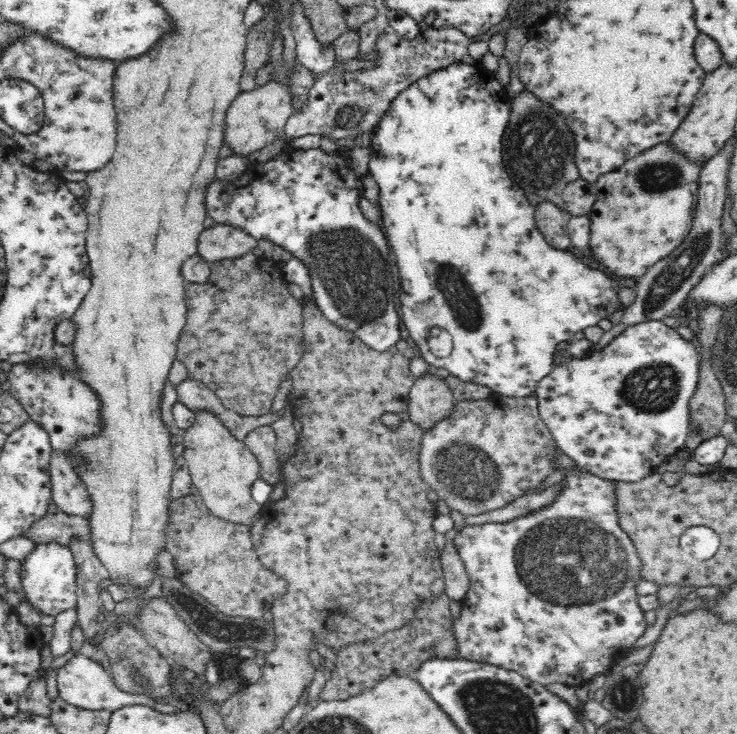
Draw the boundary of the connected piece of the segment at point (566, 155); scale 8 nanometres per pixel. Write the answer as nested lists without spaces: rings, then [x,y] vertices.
[[[524,89],[509,98],[509,105],[510,120],[501,140],[503,165],[509,177],[525,193],[542,196],[544,201],[553,202],[565,211],[561,192],[569,182],[580,179],[574,131],[565,122],[563,115],[552,107],[552,103],[546,104],[531,90]]]

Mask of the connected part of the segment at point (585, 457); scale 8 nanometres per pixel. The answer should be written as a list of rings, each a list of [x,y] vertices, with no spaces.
[[[658,320],[626,325],[616,340],[620,340],[616,350],[614,348],[610,350],[610,346],[608,346],[608,348],[602,348],[600,352],[594,352],[594,354],[590,352],[590,356],[586,356],[586,358],[572,357],[564,364],[558,364],[558,366],[554,364],[552,370],[547,372],[544,378],[541,378],[536,383],[533,394],[536,394],[536,400],[538,401],[538,414],[549,430],[555,446],[562,449],[569,458],[572,458],[572,461],[578,463],[581,468],[591,474],[596,474],[596,476],[607,480],[638,482],[642,478],[655,473],[658,467],[674,456],[675,452],[684,449],[685,440],[689,432],[688,426],[690,425],[689,402],[697,387],[699,356],[692,341],[682,338],[674,329],[665,325],[663,321]]]

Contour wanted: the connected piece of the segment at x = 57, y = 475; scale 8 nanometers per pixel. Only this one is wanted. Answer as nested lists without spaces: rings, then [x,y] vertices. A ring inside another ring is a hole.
[[[51,448],[46,470],[48,470],[52,502],[66,514],[86,518],[90,508],[88,494],[77,478],[69,458],[70,456],[64,451]]]

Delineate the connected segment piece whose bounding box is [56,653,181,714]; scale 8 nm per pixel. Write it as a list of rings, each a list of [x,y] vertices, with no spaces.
[[[76,653],[70,660],[66,662],[57,671],[57,690],[59,696],[64,701],[80,708],[90,710],[106,709],[110,712],[129,704],[142,704],[160,712],[176,712],[181,710],[181,707],[177,703],[162,702],[162,700],[156,700],[154,697],[146,695],[146,693],[130,693],[120,690],[116,684],[114,684],[111,675],[108,675],[104,668],[95,662],[94,660],[87,658],[81,653]]]

